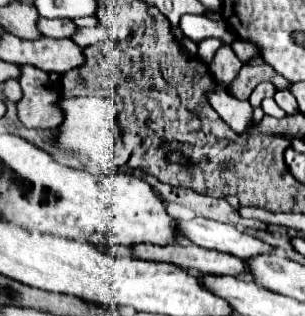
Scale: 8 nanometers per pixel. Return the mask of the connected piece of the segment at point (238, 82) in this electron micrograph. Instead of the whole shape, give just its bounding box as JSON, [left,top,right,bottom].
[229,65,275,99]

